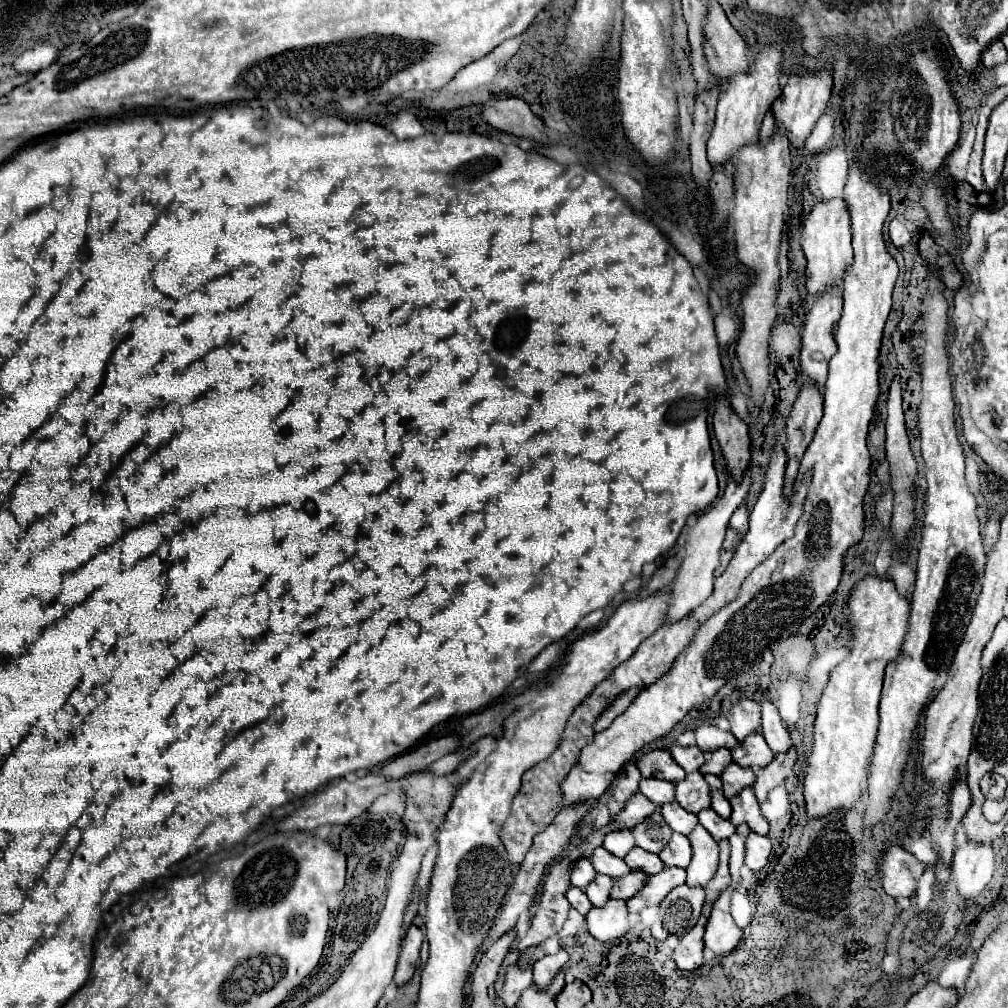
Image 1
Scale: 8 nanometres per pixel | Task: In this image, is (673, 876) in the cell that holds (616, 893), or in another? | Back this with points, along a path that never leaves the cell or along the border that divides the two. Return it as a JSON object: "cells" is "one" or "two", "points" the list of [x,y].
{"cells":"two","points":[[625,900],[634,897],[634,895],[638,893],[640,889],[642,889],[644,883],[648,880],[649,876]]}

